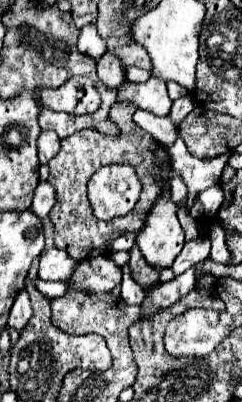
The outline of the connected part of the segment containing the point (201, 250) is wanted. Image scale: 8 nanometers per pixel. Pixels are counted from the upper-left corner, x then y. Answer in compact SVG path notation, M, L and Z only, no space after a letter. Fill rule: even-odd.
M208 236L198 237L196 240L184 244L184 248L172 265L172 270L178 276L209 256L210 238Z

